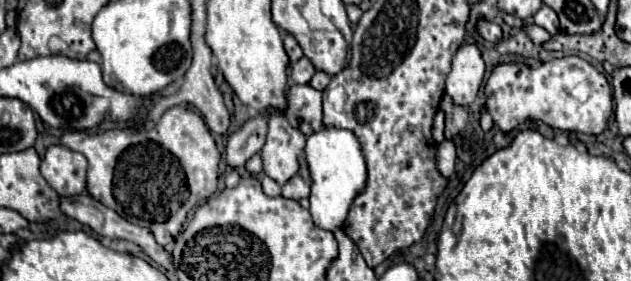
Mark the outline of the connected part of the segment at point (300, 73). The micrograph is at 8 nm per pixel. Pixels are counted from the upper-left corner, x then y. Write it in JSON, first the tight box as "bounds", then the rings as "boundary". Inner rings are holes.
{"bounds":[290,57,316,85],"boundary":[[[302,57],[296,65],[292,65],[290,77],[292,77],[296,83],[306,85],[306,83],[310,83],[310,79],[312,79],[314,73],[316,73],[316,69],[312,69],[312,63],[310,63],[306,57]]]}

